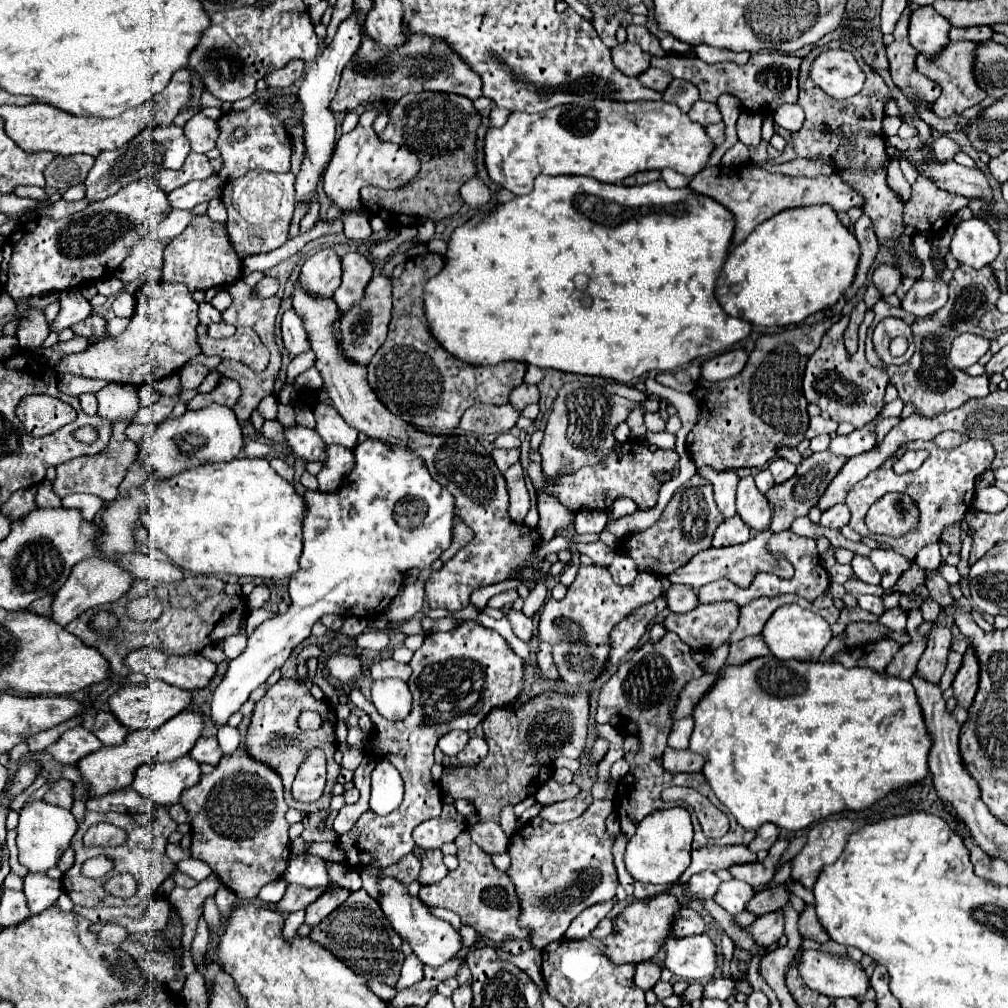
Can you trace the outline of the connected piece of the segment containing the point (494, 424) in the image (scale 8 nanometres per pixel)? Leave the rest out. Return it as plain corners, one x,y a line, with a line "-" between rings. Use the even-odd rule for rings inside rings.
510,402
502,406
476,404
464,412
460,428
476,434
502,434
508,432
518,418
520,412

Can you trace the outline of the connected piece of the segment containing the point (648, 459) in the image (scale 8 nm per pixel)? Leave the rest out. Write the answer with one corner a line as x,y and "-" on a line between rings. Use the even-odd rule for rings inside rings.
630,438
626,442
616,442
616,448
604,456
598,464
594,466
584,466
576,470
574,474
564,474
558,478
546,478
544,470
540,464
530,462
528,464
528,476
534,484
536,490
544,490
558,498
570,512
580,512
580,510
610,510
612,504
620,498
632,498
640,510
652,508
658,500
658,490
662,486
662,480
654,478
656,474
672,474
680,456
674,450
660,450
650,452
650,448
638,440

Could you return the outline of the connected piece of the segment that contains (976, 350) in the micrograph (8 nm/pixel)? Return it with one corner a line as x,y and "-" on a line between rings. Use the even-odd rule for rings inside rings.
964,333
952,340
949,361
956,368
966,370
978,362
978,358
989,350
990,341
982,336

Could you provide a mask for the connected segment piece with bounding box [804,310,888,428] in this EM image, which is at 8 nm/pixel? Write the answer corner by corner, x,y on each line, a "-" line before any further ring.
868,310
864,322
860,324
860,340
856,354
848,354
842,342
842,334
848,324
848,316
842,316
832,328
826,330
822,338
822,346
810,356
804,372
804,396
808,402
820,406
822,412
830,414
836,422
848,422
854,428
862,428
868,422
872,422
880,414
884,402
884,392
888,386
888,374
882,368
874,368
864,358
864,338
866,330
872,324
874,312

